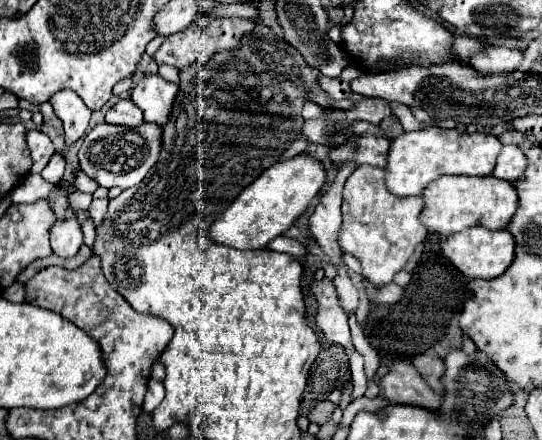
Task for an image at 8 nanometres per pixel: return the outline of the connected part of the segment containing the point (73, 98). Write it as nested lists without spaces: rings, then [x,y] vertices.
[[[61,89],[57,91],[49,103],[55,109],[55,115],[63,121],[65,127],[65,145],[71,147],[77,139],[81,139],[87,131],[91,109],[81,101],[81,97],[75,91]]]

